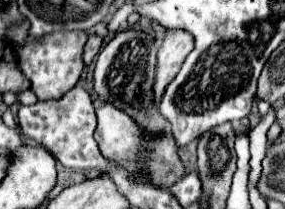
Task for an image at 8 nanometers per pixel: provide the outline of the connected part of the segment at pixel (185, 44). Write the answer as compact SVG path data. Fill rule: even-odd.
M168 31L166 39L158 51L158 67L154 79L154 103L160 105L164 89L178 73L186 55L194 49L194 39L188 31Z

